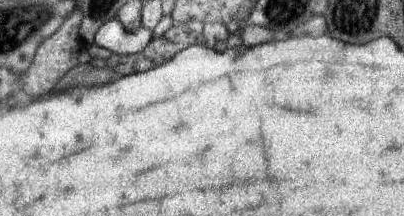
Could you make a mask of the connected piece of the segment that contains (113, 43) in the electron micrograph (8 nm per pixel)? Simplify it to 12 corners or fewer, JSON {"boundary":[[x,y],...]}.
{"boundary":[[115,17],[97,30],[94,46],[137,55],[153,41],[143,26],[127,31]]}

